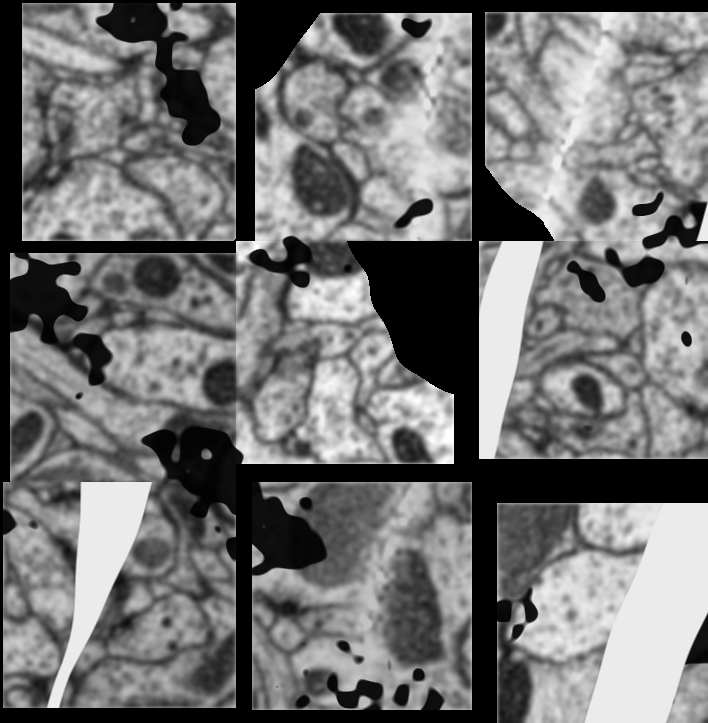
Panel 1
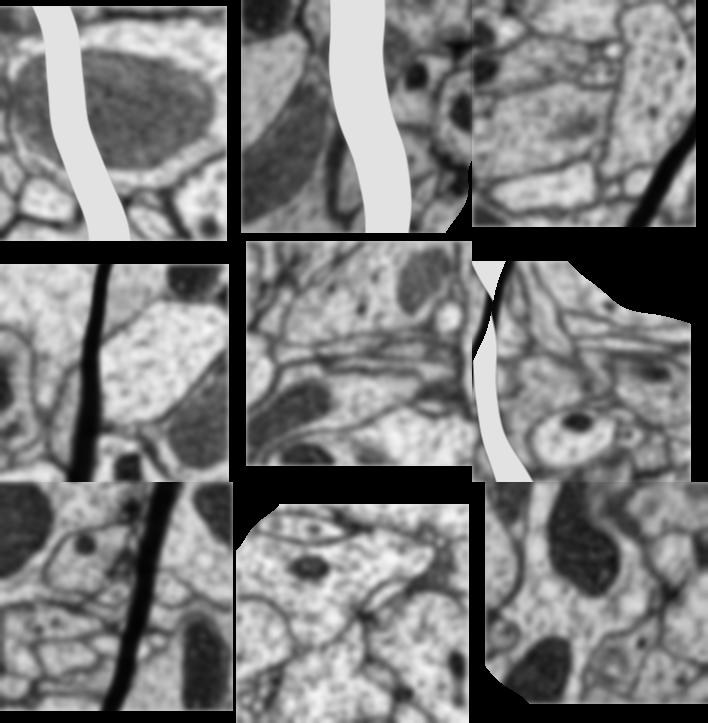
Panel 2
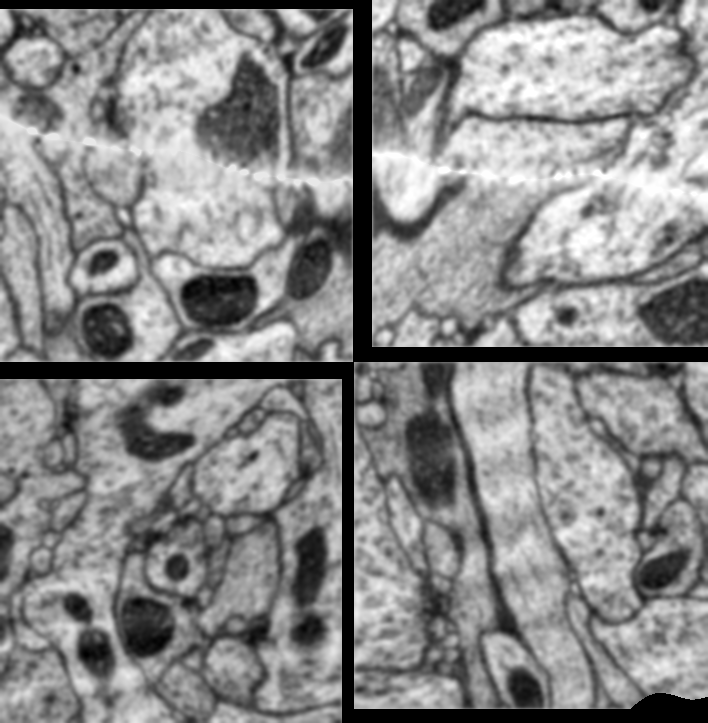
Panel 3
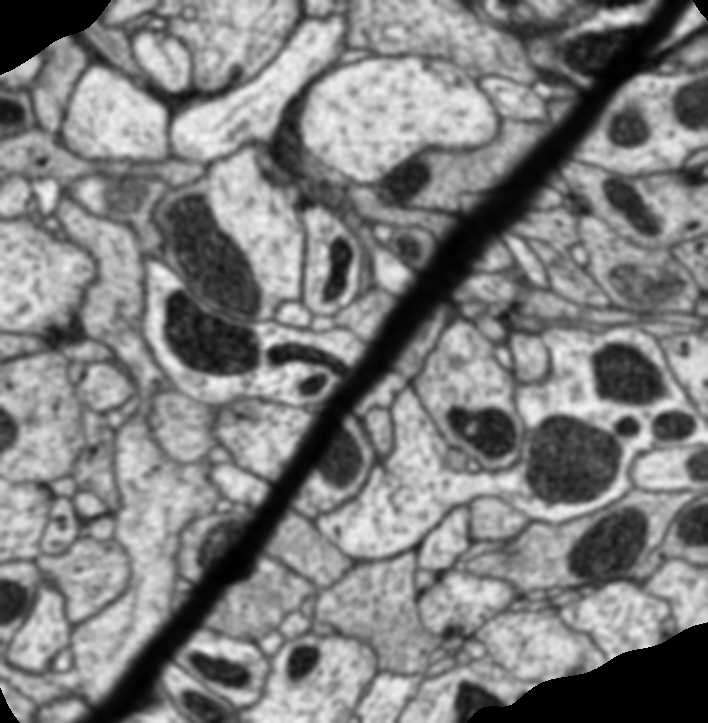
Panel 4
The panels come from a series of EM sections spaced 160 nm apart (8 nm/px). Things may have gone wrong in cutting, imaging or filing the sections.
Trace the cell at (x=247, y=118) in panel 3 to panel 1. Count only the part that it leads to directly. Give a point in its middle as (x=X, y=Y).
(x=271, y=192)

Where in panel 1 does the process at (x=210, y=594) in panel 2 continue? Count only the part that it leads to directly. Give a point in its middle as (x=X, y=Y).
(x=430, y=587)

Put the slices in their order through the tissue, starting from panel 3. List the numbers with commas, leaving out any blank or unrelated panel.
3, 1, 2, 4

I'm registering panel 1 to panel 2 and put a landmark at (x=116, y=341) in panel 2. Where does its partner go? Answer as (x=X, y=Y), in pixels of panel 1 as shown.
(x=595, y=623)

